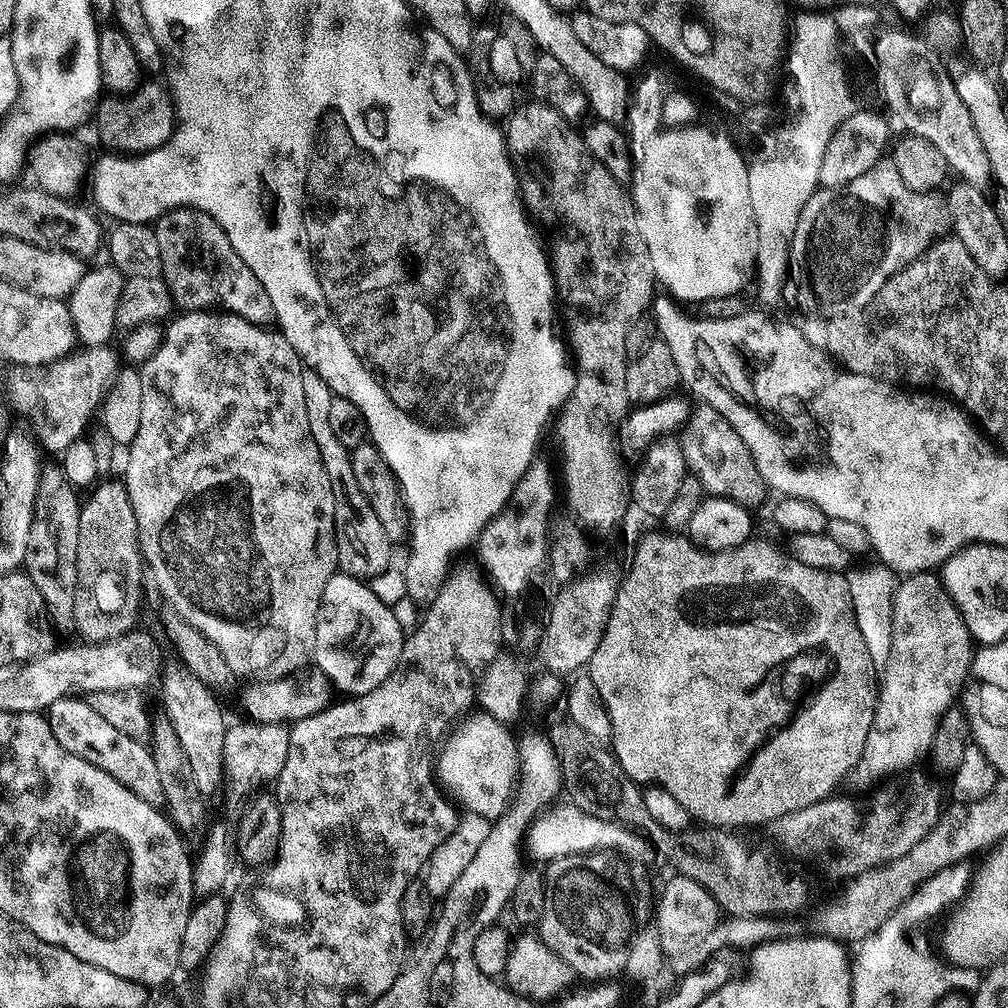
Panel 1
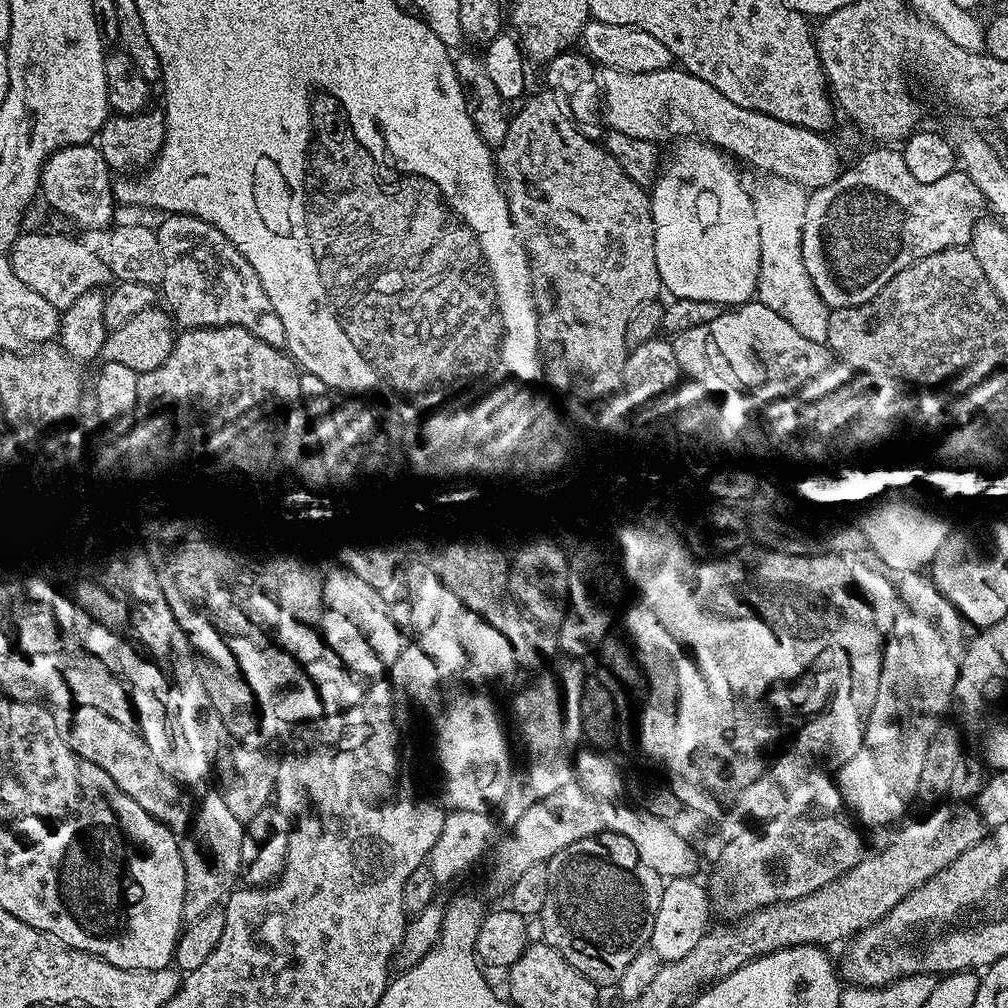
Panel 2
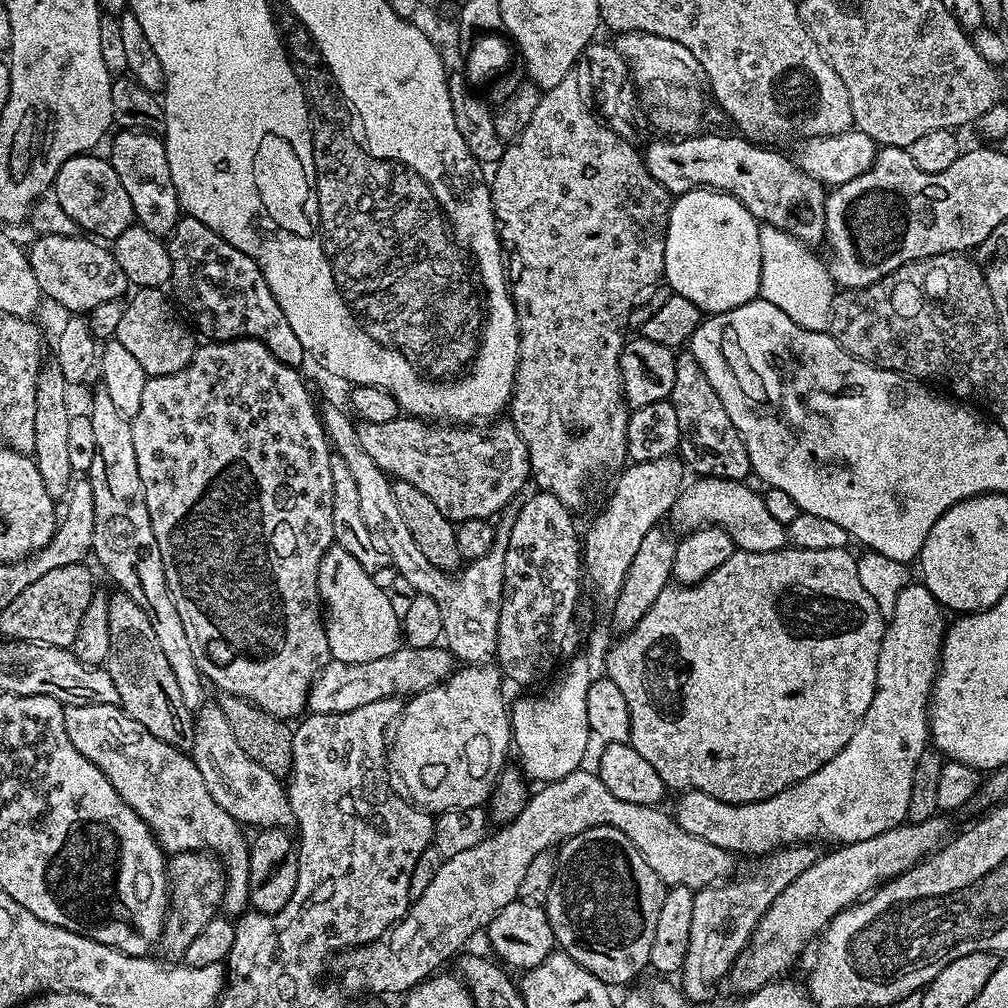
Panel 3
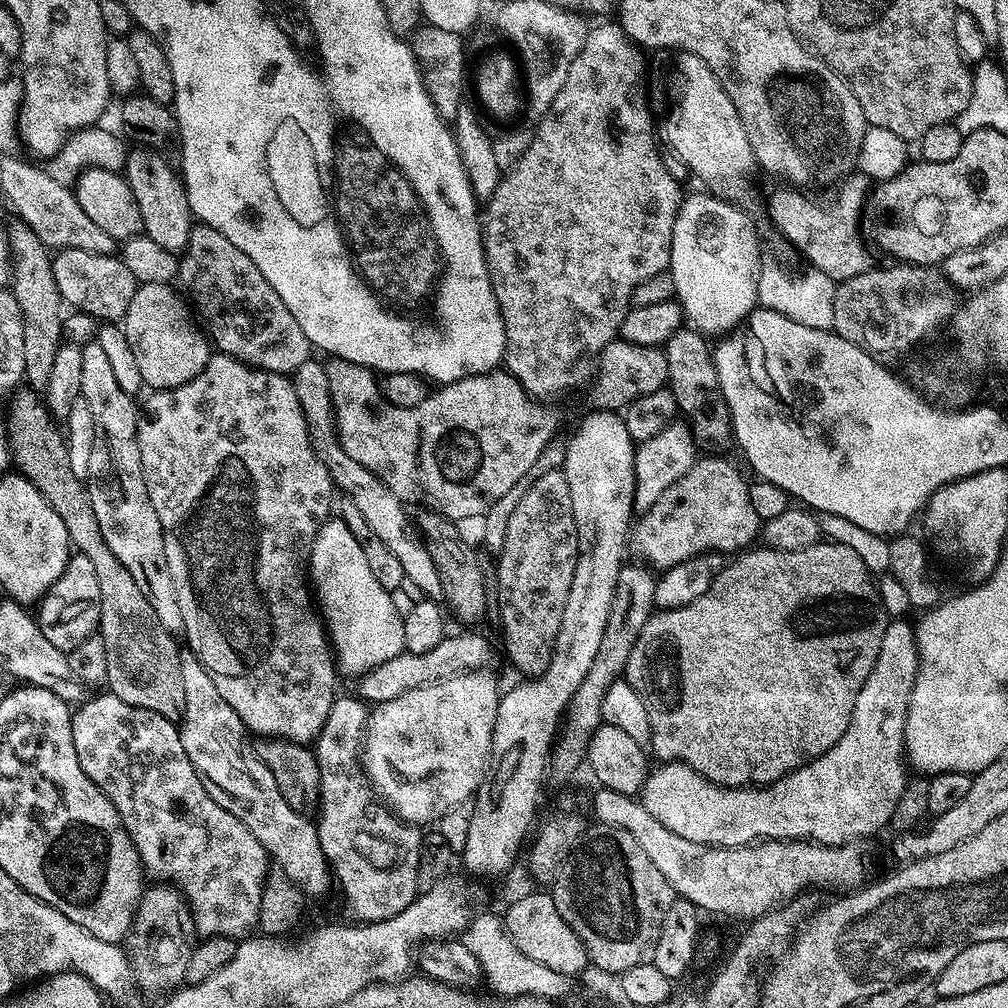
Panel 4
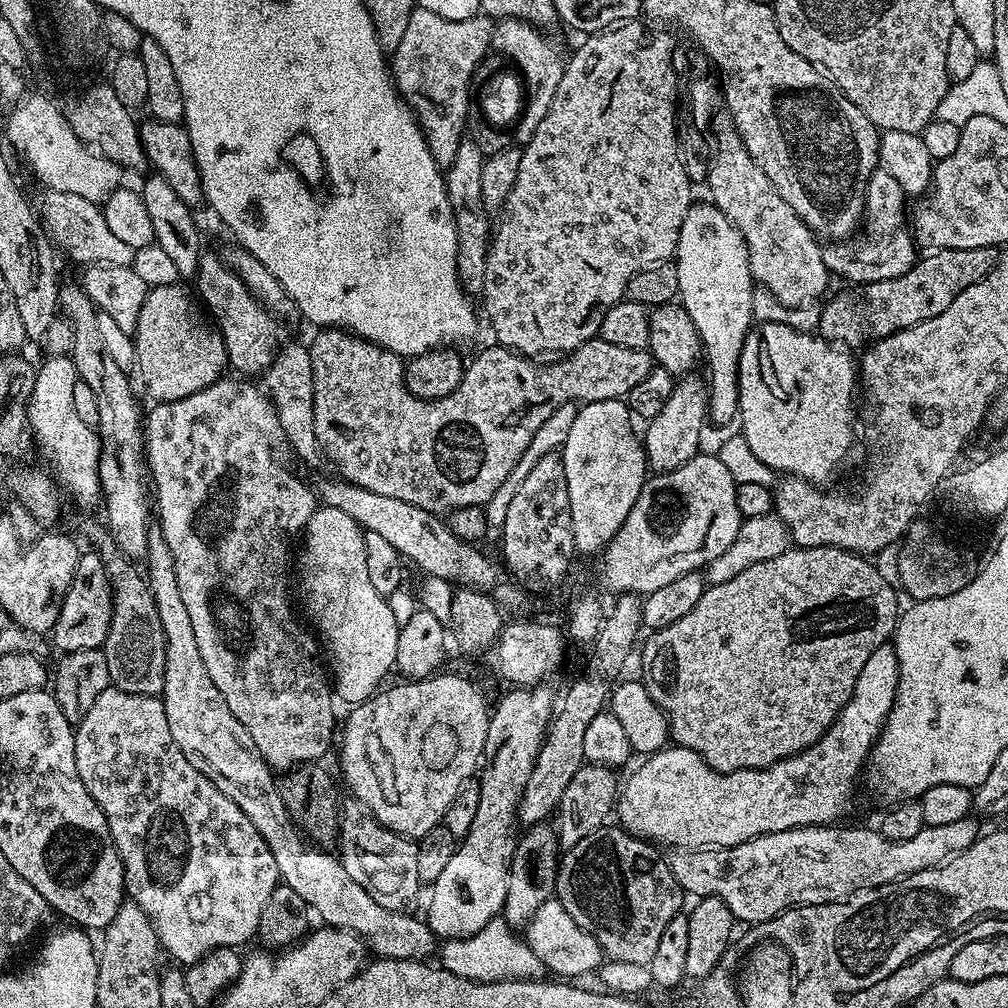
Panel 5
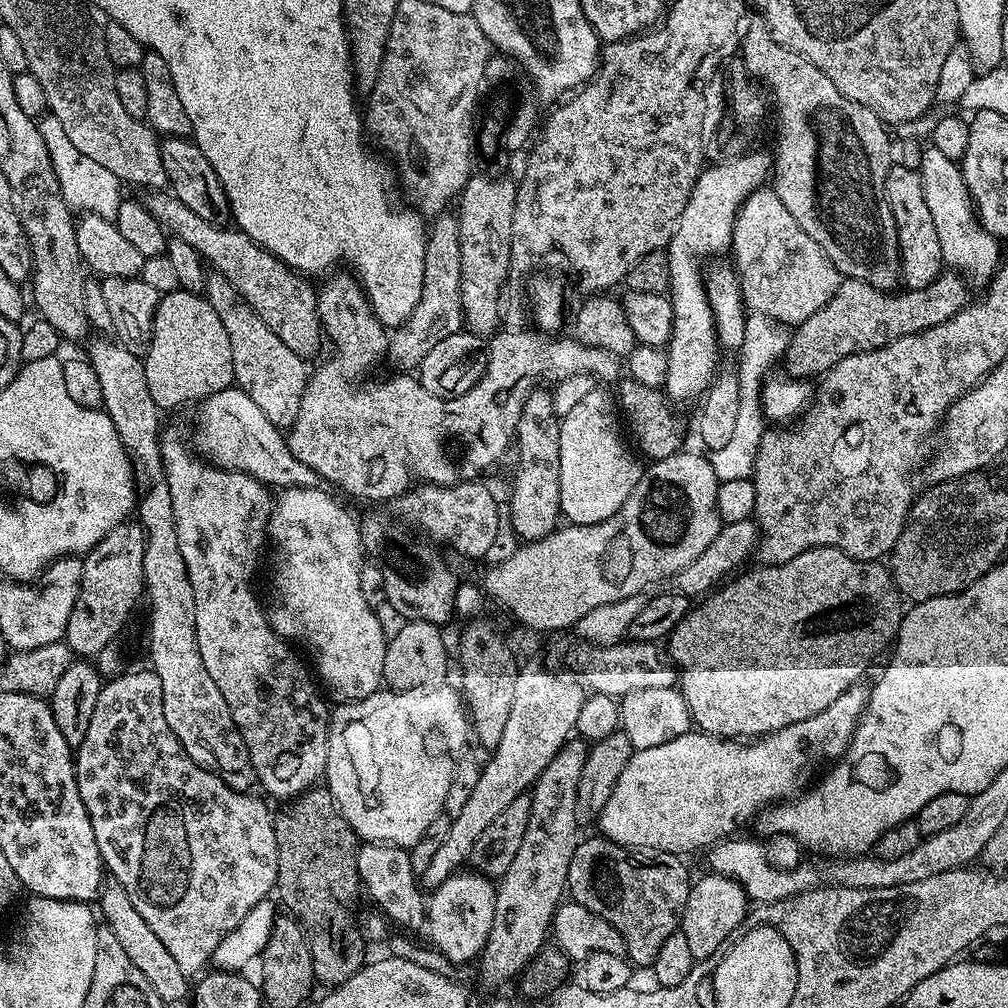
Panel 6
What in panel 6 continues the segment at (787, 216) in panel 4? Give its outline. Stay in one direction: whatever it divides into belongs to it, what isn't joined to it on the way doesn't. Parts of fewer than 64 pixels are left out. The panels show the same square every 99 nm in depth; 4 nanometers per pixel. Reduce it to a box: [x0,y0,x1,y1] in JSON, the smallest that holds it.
[884,162,945,289]

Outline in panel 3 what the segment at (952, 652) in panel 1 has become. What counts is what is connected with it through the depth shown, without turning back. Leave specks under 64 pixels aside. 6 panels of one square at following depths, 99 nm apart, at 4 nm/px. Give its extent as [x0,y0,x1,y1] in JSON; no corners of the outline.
[674,582,946,858]

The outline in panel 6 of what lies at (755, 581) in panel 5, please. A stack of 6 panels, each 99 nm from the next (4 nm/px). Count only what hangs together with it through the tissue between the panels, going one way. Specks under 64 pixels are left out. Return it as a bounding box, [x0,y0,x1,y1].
[666,548,902,741]

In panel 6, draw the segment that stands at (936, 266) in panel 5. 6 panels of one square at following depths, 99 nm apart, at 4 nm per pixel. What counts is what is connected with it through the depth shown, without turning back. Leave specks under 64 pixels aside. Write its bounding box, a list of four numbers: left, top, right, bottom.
[782,270,969,377]

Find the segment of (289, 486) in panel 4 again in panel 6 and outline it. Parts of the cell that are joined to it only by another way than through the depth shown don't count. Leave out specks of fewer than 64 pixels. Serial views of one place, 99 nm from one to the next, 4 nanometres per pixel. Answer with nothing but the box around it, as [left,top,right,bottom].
[160,428,330,802]

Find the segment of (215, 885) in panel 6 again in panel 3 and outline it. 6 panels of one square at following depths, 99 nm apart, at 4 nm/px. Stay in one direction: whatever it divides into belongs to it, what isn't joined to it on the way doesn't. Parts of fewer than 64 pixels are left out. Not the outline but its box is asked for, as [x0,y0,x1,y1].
[64,704,250,917]

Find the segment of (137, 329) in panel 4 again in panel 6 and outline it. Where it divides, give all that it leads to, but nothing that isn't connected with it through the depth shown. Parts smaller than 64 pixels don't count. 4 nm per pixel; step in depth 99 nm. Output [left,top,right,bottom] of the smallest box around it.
[143,289,235,412]

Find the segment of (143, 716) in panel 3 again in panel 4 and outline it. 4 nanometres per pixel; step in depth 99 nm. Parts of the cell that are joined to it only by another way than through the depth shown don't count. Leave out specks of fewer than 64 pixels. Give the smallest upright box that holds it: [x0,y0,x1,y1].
[8,390,184,721]

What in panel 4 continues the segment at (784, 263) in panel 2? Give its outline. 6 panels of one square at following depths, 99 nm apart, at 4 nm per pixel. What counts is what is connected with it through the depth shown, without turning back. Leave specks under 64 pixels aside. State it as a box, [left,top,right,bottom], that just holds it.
[757,255,837,332]

